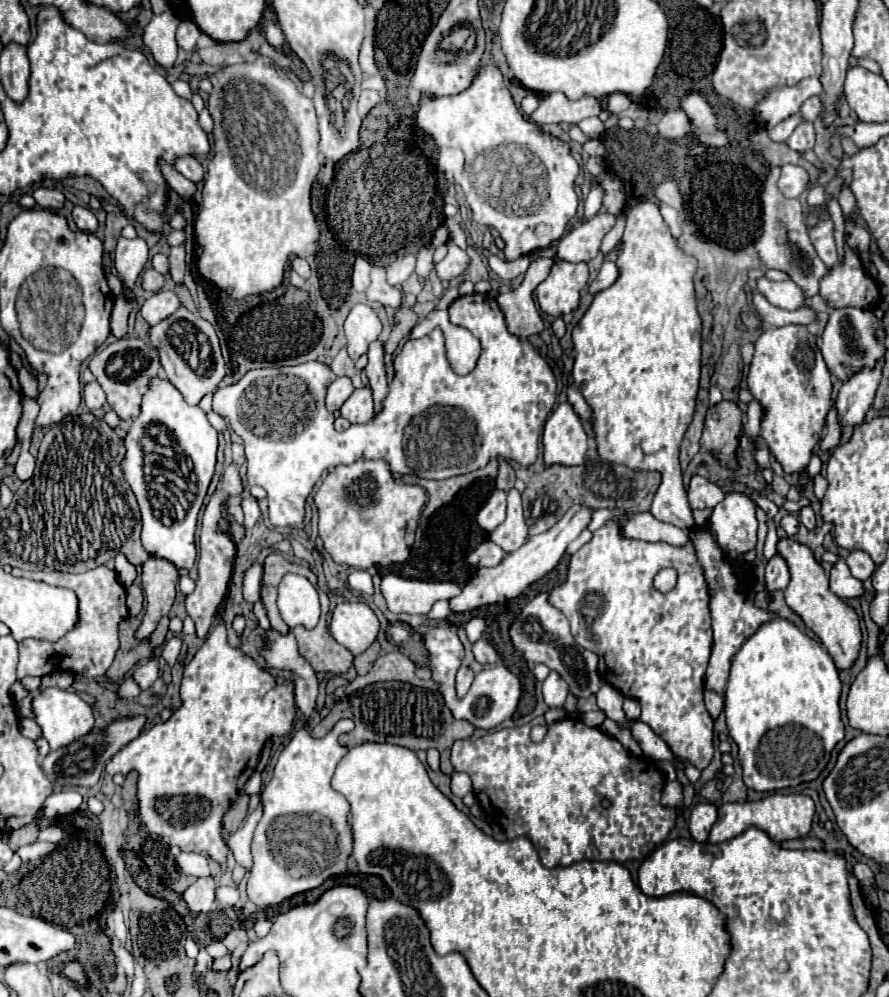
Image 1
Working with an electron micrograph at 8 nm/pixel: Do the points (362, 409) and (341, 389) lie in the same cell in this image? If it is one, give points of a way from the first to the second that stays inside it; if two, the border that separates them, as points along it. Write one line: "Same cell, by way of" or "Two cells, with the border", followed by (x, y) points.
Two cells, with the border (339, 411), (340, 407), (342, 407), (342, 405), (348, 400), (348, 397), (352, 395), (357, 386)

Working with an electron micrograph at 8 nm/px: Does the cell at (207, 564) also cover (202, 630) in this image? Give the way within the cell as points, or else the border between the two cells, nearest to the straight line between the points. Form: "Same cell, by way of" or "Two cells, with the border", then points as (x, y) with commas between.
Same cell, by way of (204, 625)

